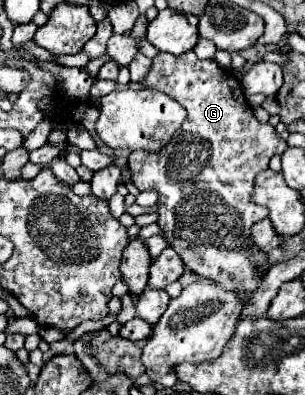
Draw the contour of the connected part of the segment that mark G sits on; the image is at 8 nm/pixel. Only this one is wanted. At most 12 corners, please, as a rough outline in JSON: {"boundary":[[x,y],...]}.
{"boundary":[[159,52],[141,86],[187,110],[129,156],[195,274],[243,300],[269,270],[253,178],[287,144],[239,80]]}

